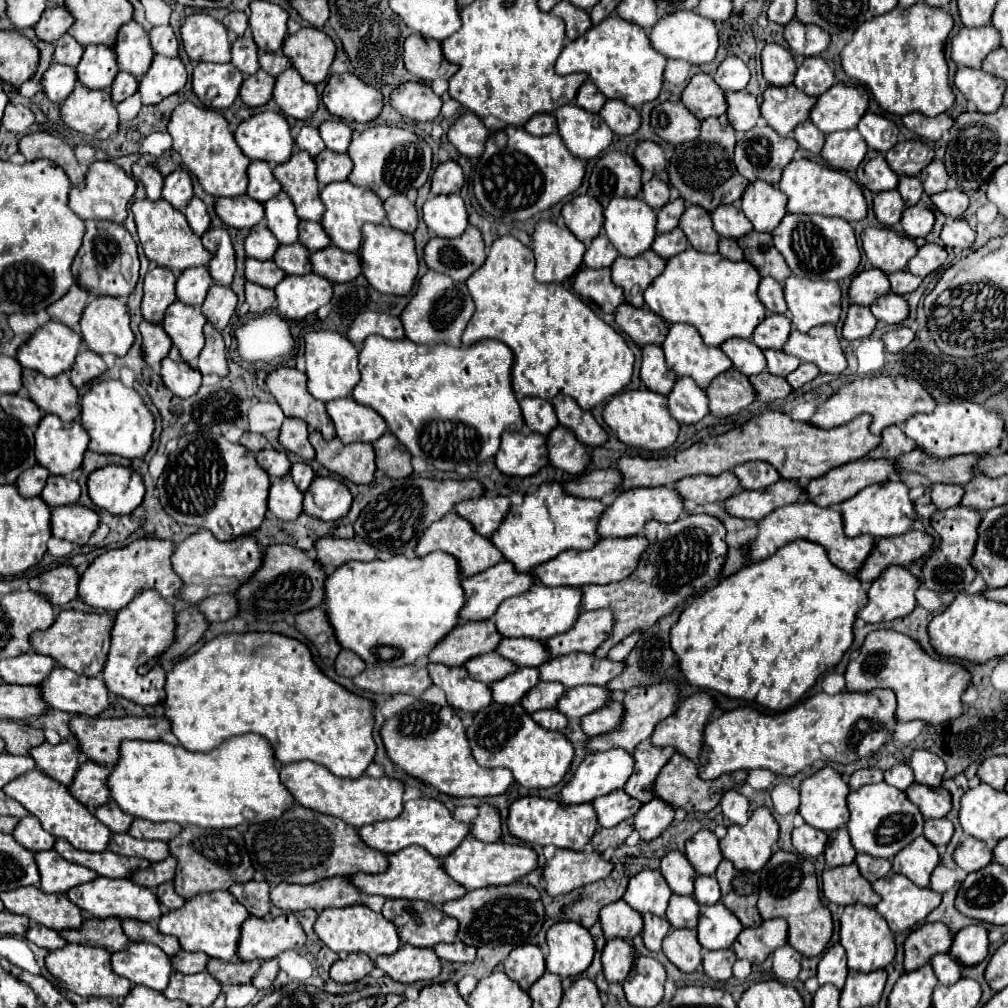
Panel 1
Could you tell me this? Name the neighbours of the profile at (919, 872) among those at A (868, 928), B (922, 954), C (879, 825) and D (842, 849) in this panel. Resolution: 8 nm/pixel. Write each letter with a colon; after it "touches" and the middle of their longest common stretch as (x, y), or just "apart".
A: apart
B: apart
C: touches (907, 845)
D: apart

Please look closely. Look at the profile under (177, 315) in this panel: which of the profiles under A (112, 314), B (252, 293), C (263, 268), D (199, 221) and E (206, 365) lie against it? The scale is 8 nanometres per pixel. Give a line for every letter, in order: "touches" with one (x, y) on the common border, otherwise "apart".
A: apart
B: apart
C: apart
D: apart
E: touches (204, 340)

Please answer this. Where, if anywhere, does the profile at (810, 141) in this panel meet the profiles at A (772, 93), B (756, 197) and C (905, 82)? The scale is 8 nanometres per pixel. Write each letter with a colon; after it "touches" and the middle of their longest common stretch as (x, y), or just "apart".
A: touches (799, 123)
B: apart
C: apart

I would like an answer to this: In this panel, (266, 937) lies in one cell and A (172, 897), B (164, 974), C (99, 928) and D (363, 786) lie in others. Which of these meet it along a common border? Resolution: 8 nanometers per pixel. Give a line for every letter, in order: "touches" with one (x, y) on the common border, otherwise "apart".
A: apart
B: apart
C: apart
D: apart

